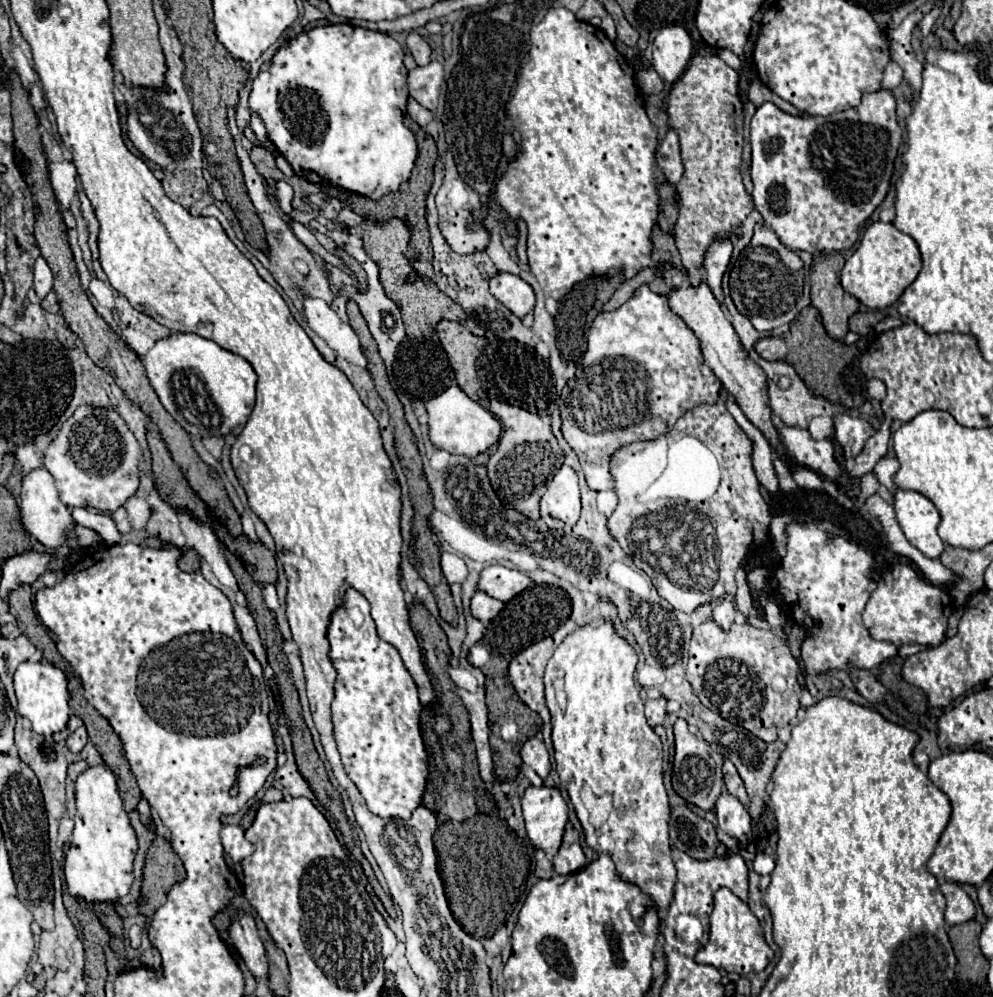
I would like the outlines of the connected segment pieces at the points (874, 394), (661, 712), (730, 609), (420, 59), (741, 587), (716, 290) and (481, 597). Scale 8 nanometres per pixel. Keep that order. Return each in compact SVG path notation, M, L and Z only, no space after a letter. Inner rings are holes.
M871 378L867 382L867 393L872 399L881 402L886 397L886 387L881 380Z
M664 696L654 698L654 700L646 700L646 718L648 718L650 726L664 724L666 716L668 716L668 712L666 712L666 698Z
M722 602L714 608L714 620L724 628L728 630L730 624L734 622L734 606L730 602Z
M410 32L408 38L406 38L406 44L408 44L408 50L412 52L414 60L418 66L426 66L430 62L430 54L432 54L432 48L428 46L428 42L416 34L416 32Z
M744 566L740 568L740 572L736 576L736 584L738 584L738 592L736 592L738 610L740 610L742 616L748 616L748 610L752 608L752 594L750 594L750 588L748 588L748 582L746 582L746 570L744 570Z
M732 242L728 244L716 244L716 248L712 248L712 252L708 252L708 260L704 260L704 268L706 268L706 284L710 286L714 298L720 302L722 310L726 310L724 304L724 292L722 292L722 276L730 264L730 256L732 256Z
M476 592L474 598L472 598L472 602L470 602L472 616L476 616L476 618L482 620L482 622L492 620L502 608L504 608L504 602L488 596L486 592Z

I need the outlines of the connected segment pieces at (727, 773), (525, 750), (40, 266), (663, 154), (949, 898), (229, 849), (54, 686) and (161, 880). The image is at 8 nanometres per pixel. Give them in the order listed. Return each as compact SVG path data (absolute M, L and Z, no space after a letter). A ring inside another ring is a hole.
M726 760L722 772L724 772L724 786L726 786L726 790L728 790L732 796L736 796L744 806L748 806L750 800L748 800L748 794L746 794L746 790L744 790L744 784L742 784L738 772L736 772L736 766L734 766L730 760Z
M530 738L524 746L522 746L522 752L520 752L522 760L526 766L530 766L540 778L546 778L552 770L552 764L550 764L550 756L548 756L548 750L544 746L542 740L538 738Z
M42 256L36 258L36 264L34 264L34 290L38 298L44 298L52 290L52 272Z
M668 130L668 136L662 140L660 148L658 148L658 164L664 170L664 174L668 176L670 184L678 184L678 180L684 174L684 164L682 164L682 156L680 156L680 138L676 134L676 130Z
M944 882L940 886L942 894L946 896L946 924L956 926L962 922L968 922L976 916L976 906L970 900L970 896L956 884L956 882Z
M230 824L222 826L220 838L222 838L222 846L224 846L226 854L234 862L242 862L246 856L250 856L254 852L254 844L246 840L242 826L230 826Z
M42 660L42 662L24 662L14 674L14 690L18 698L18 714L32 722L32 730L42 736L56 734L66 728L70 710L70 692L68 680L60 668Z
M156 836L152 846L146 852L146 868L144 868L144 882L142 892L146 896L146 904L128 904L126 912L128 916L144 914L152 918L152 908L160 908L166 902L166 894L176 882L182 882L186 878L184 864L180 856L172 850L170 842L164 836Z

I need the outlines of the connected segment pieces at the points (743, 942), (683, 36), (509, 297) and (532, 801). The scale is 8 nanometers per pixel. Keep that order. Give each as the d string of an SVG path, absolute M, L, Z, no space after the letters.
M720 888L714 894L714 912L710 914L710 934L706 946L696 954L698 964L710 964L714 968L724 968L726 972L736 972L740 976L762 972L774 960L774 952L764 940L762 926L754 912L734 896L728 888Z
M666 26L654 38L652 66L664 82L676 82L692 58L692 38L682 26Z
M500 272L490 280L490 294L500 300L508 310L512 310L518 318L524 318L536 302L534 290L520 276Z
M528 786L522 796L528 838L552 860L558 852L568 822L568 806L558 788Z

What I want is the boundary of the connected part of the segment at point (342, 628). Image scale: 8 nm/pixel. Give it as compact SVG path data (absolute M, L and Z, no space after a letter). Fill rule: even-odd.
M348 590L344 604L332 614L332 624L328 628L330 658L336 664L336 698L332 702L332 722L334 738L342 754L342 764L364 796L368 808L382 818L408 818L416 804L422 802L428 776L428 754L420 736L420 712L422 704L418 700L416 684L410 672L404 668L400 654L384 640L378 638L374 620L370 618L370 606L364 596L356 590Z

